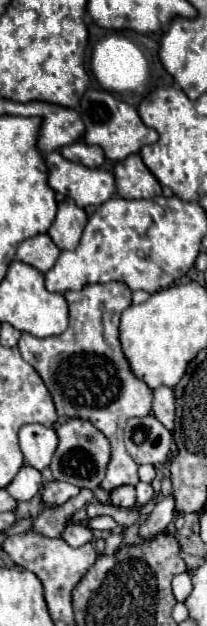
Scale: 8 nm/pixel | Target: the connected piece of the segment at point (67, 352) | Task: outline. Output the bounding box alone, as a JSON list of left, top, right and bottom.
[18,281,152,489]

